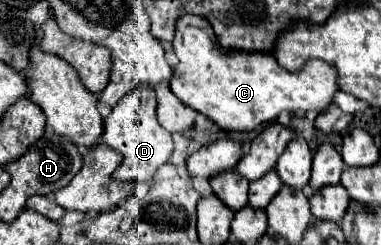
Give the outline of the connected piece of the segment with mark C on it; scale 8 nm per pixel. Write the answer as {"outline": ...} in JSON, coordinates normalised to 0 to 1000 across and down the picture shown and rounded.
{"outline":[[[478,65],[462,98],[451,180],[472,253],[446,327],[446,367],[488,433],[535,465],[593,539],[661,539],[693,498],[730,490],[745,449],[761,465],[845,465],[861,449],[877,384],[892,367],[882,278],[850,245],[814,245],[787,294],[756,294],[714,220],[583,204],[556,106],[530,65]]]}

